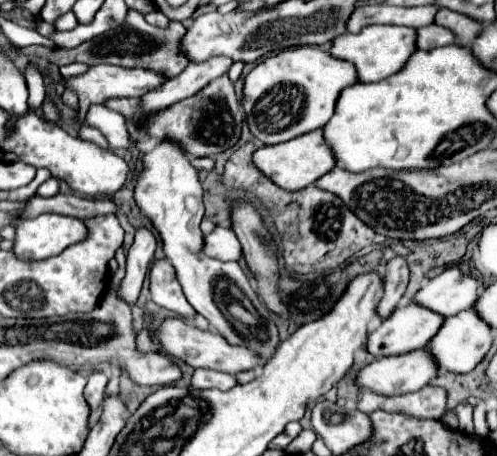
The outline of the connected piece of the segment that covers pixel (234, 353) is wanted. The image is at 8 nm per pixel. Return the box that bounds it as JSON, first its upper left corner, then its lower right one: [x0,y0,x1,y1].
[153,317,261,373]

